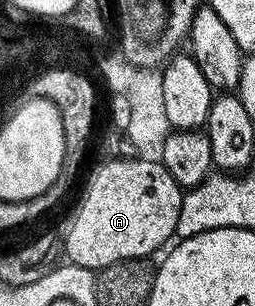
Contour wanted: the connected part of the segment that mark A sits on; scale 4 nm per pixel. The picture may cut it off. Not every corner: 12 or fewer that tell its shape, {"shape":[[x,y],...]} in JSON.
{"shape":[[106,161],[65,231],[102,269],[170,244],[184,188],[160,162]]}

